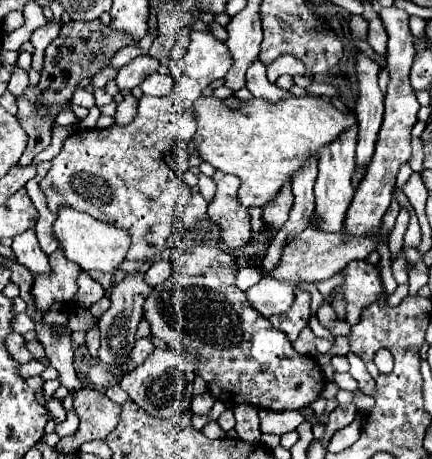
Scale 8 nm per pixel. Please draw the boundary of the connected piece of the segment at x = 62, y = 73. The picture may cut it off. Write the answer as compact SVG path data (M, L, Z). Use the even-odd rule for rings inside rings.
M99 18L93 20L93 22L63 24L59 38L53 40L45 50L45 62L43 62L39 84L37 86L27 86L23 96L17 98L17 106L19 106L17 118L21 122L21 128L27 132L27 148L25 148L19 164L31 162L41 150L45 150L51 144L53 122L55 122L59 110L63 110L63 106L69 104L77 84L83 78L91 78L93 74L107 68L111 58L115 56L115 52L121 50L123 46L129 46L131 42L133 42L131 34L113 30L111 26L105 26ZM37 102L41 102L47 108L47 114L37 112Z

